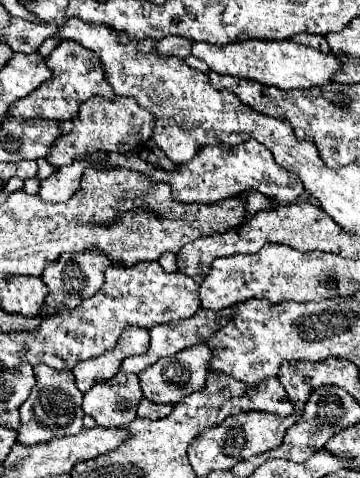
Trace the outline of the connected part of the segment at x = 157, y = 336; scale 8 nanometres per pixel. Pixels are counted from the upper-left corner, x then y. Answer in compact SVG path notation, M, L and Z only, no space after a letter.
M198 309L196 315L192 315L190 319L178 321L178 323L166 323L166 325L156 325L150 329L150 347L144 355L136 355L136 357L128 357L124 359L124 363L120 365L122 373L134 373L138 375L140 371L148 369L152 363L156 363L160 357L168 357L174 355L178 351L182 351L184 347L196 345L196 343L206 343L214 331L218 331L220 327L226 325L226 321L230 319L230 309L220 309L220 311L210 311L210 309Z

